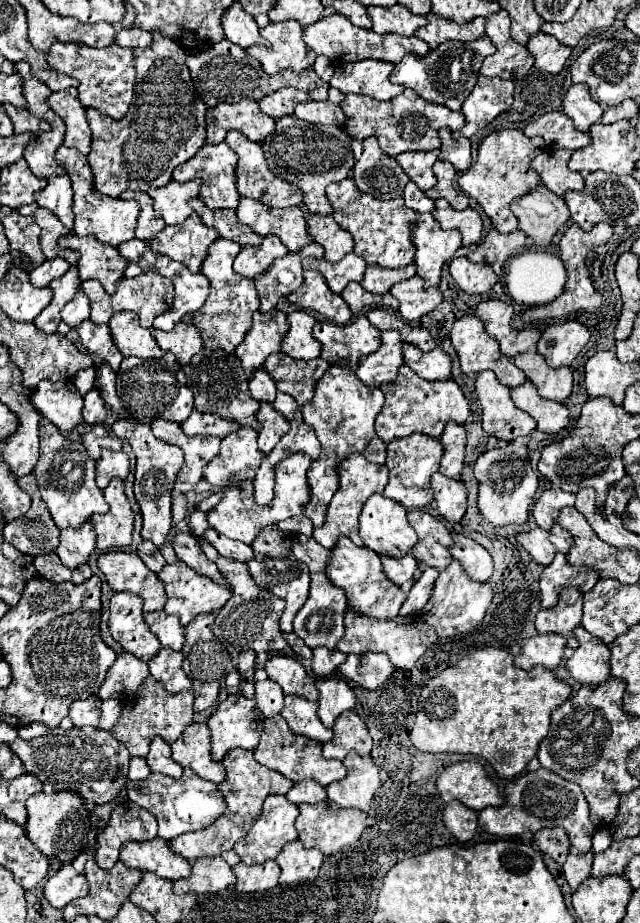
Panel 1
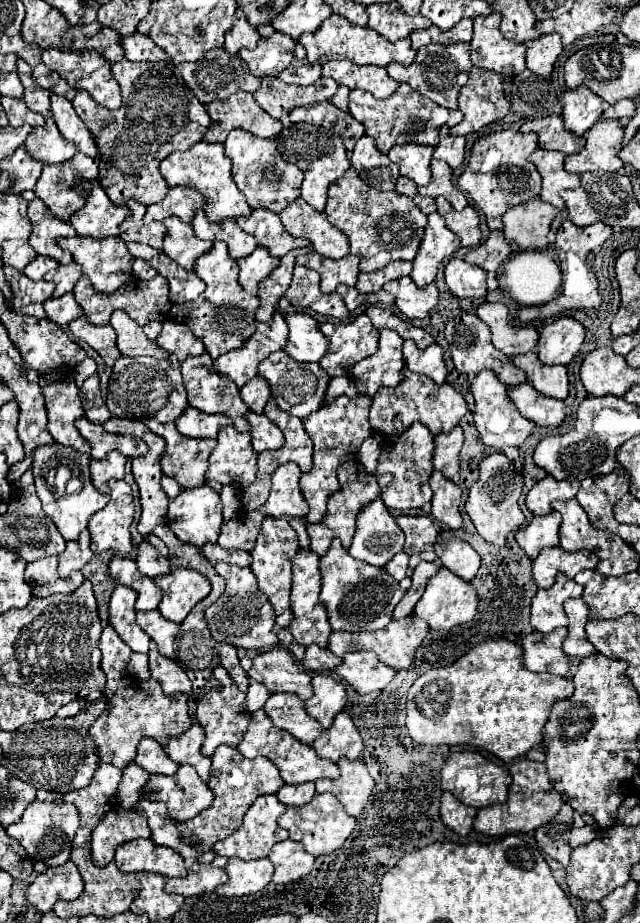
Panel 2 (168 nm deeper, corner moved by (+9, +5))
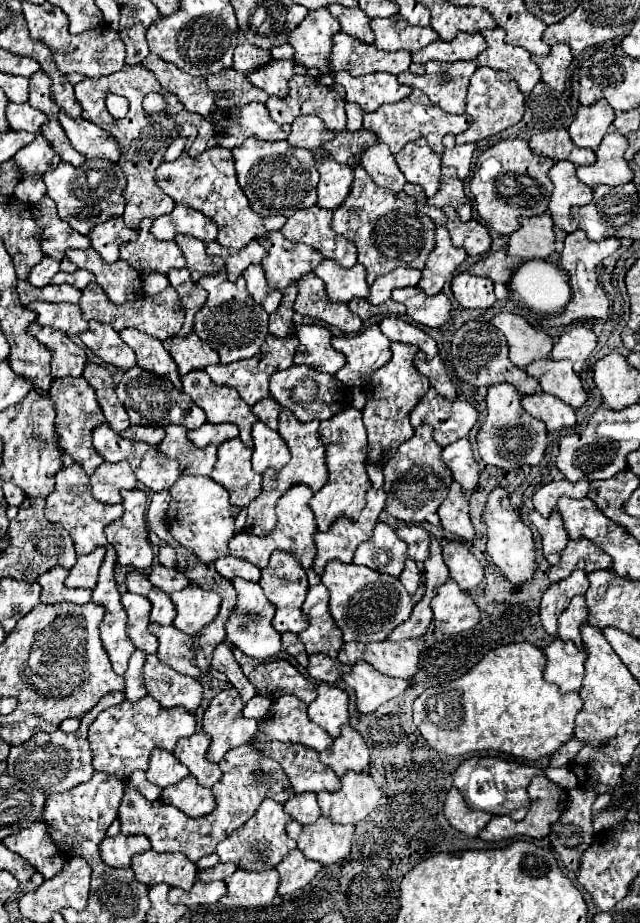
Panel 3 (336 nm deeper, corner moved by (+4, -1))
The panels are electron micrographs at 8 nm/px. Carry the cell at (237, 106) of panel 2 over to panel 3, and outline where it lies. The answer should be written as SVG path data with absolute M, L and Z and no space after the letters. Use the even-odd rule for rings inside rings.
M249 103L237 111L215 111L211 113L215 125L215 141L219 147L235 149L249 137L263 141L277 141L289 135L289 125L271 121L263 103Z

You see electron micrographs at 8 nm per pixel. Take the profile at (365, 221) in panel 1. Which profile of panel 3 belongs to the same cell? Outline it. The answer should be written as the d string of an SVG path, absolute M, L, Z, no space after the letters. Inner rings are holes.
M361 165L355 167L355 181L343 205L335 209L331 227L337 235L343 235L357 245L359 263L367 269L369 285L395 267L423 269L435 247L435 223L417 209L415 199L403 191L393 193L377 187Z

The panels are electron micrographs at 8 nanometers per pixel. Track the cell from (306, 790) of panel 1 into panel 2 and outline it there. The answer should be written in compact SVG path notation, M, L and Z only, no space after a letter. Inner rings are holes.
M302 783L302 785L284 785L276 795L284 805L304 807L306 803L312 801L316 791L314 791L314 783Z

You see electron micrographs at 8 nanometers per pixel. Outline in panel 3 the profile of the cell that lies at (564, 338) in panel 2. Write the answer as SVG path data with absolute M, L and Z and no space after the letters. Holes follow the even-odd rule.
M573 325L553 345L551 359L555 359L555 361L569 359L573 363L575 373L579 373L583 369L585 359L595 349L595 345L597 345L597 337L595 337L595 333L591 329L585 329L581 325Z

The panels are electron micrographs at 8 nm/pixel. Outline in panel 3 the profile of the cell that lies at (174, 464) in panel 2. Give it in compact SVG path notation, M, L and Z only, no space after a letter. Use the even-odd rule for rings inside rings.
M165 425L165 439L157 445L161 453L169 459L179 461L179 469L183 475L209 475L213 471L217 459L217 447L207 445L199 449L187 441L187 429L181 425Z

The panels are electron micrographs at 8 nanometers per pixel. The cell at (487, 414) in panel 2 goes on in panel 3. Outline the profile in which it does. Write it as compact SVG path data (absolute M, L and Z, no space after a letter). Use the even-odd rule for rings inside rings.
M499 383L491 385L487 391L487 419L477 433L479 455L485 463L497 465L503 469L515 469L523 463L537 465L543 459L543 451L547 447L547 429L543 421L531 417L521 407L521 393L513 389L513 385Z

